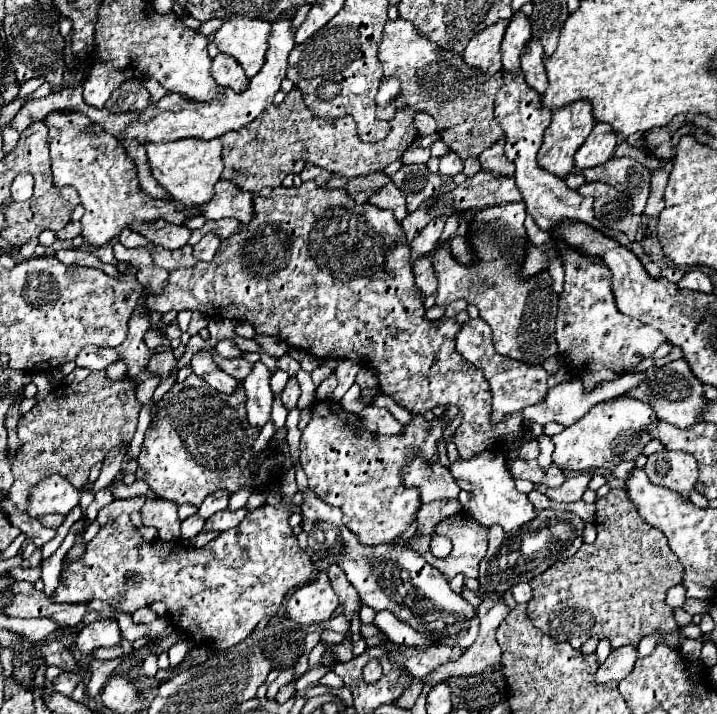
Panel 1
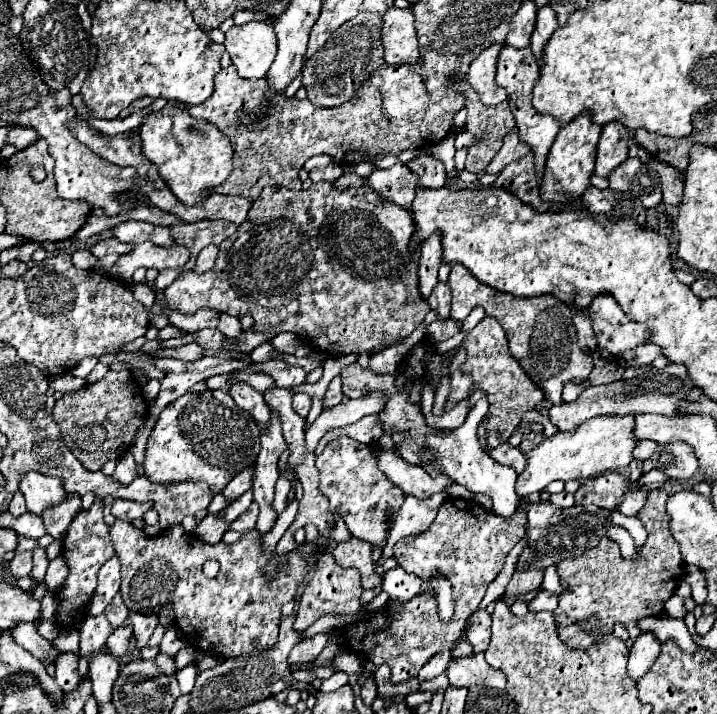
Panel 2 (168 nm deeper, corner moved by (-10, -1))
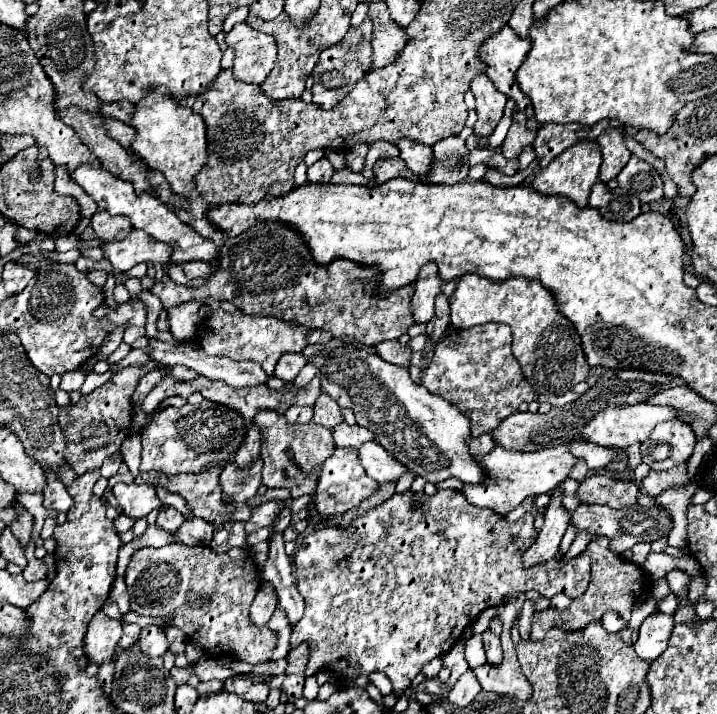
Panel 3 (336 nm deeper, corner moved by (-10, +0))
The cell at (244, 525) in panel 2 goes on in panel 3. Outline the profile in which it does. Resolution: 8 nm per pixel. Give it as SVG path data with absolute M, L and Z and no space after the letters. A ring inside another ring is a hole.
M272 500L272 502L264 502L260 506L256 506L254 510L254 516L252 516L252 522L244 524L246 532L252 534L256 532L258 528L264 528L264 526L272 526L272 522L276 520L276 516L284 510L286 502L284 500Z

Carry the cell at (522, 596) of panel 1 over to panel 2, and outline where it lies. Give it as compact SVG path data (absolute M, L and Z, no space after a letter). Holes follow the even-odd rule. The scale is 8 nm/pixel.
M538 589L536 597L528 603L528 609L530 611L554 611L556 603L558 603L558 595L556 593L546 591L546 589Z

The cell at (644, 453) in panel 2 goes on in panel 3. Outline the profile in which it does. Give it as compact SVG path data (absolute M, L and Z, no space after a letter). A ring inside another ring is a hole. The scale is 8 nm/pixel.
M574 438L574 440L570 442L570 452L572 452L572 456L586 460L588 466L590 466L592 470L600 470L600 468L604 468L604 466L610 464L612 458L614 458L610 448L596 446L596 444L584 442L584 440L580 440L580 438Z

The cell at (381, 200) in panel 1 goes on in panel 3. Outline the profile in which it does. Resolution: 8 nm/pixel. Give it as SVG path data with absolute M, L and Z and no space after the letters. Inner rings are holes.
M400 158L378 160L374 164L374 180L382 184L382 182L388 182L390 178L416 178L416 174L412 174L412 170L408 170L408 166L400 162Z

